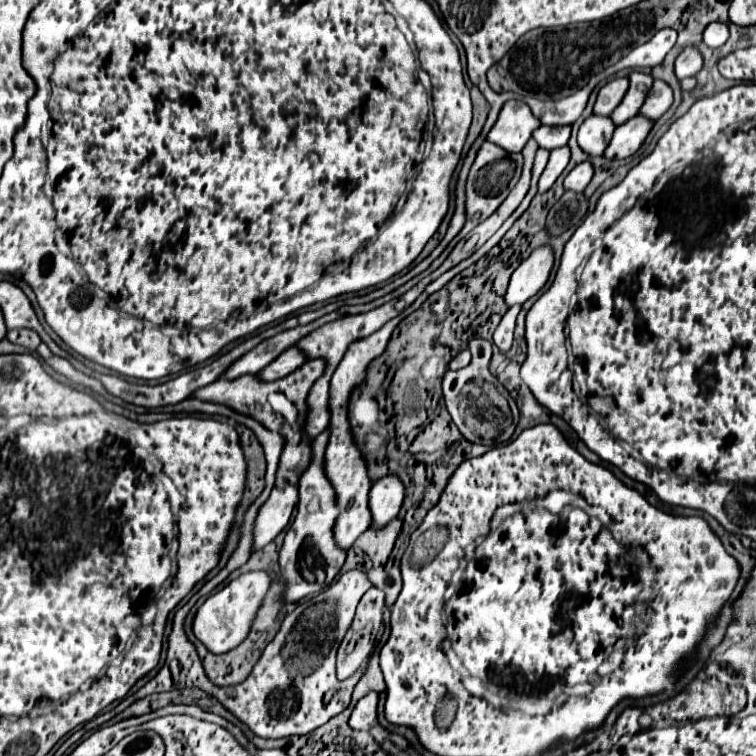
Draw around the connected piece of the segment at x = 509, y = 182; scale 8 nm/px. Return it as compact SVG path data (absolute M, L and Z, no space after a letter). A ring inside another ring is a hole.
M485 141L475 157L475 163L471 165L467 185L465 185L465 209L467 209L467 221L459 233L459 237L465 237L473 227L477 227L481 221L485 221L509 195L509 191L515 187L523 167L523 157L521 153L513 155L503 151L501 147ZM517 173L517 175L515 175Z

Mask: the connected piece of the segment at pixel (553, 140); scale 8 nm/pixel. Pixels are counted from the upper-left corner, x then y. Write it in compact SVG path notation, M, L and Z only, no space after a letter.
M541 125L539 129L535 129L533 139L537 141L537 145L541 149L549 149L551 151L551 149L567 145L569 135L571 135L571 127L569 125L565 125L565 127L547 127L547 125Z

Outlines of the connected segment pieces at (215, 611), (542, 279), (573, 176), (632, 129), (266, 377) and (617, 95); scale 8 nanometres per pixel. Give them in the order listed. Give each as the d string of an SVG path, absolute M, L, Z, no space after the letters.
M251 571L229 585L225 585L221 591L215 595L209 595L205 603L197 609L195 619L193 619L193 635L211 651L211 653L227 653L235 649L249 633L253 617L263 601L263 595L269 587L271 577L265 571Z
M551 247L535 249L511 275L505 303L509 307L523 305L529 297L533 297L549 279L553 267L553 251Z
M583 161L583 163L579 163L579 165L565 177L563 187L565 187L567 191L583 191L583 189L589 185L591 177L593 177L593 167L591 167L589 161Z
M641 115L619 125L613 133L609 147L605 149L605 157L607 159L625 159L625 157L633 155L643 145L651 127L653 127L653 121L647 121Z
M291 347L291 349L283 351L275 361L271 361L271 365L267 365L267 369L261 369L261 371L257 373L257 377L259 377L261 381L275 381L275 379L279 379L279 377L289 375L291 371L295 371L295 369L301 367L303 363L305 363L305 355L303 355L299 349Z
M627 77L613 79L613 81L609 81L607 85L603 85L603 87L599 89L599 95L597 95L593 113L595 113L595 115L601 115L601 117L607 117L607 115L621 103L627 87L629 87Z

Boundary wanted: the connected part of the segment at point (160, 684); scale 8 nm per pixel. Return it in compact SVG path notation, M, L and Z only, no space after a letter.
M349 571L337 579L329 589L321 591L319 595L307 597L303 603L297 605L295 611L291 611L283 623L275 639L265 647L261 659L253 667L247 681L243 681L237 687L215 687L199 661L197 651L187 641L183 633L183 619L189 613L191 603L183 607L173 621L173 629L168 637L168 650L166 659L177 659L181 667L179 681L173 682L168 662L164 664L159 673L145 684L136 693L126 697L115 709L102 713L87 722L83 727L68 738L70 742L75 739L78 742L82 736L93 729L101 727L117 714L124 711L136 700L154 693L167 692L172 689L185 689L185 687L199 687L207 695L213 695L229 713L233 713L241 723L245 723L257 737L263 739L279 739L289 735L307 735L313 729L327 723L331 717L347 709L351 701L353 687L359 677L351 677L347 681L339 681L335 677L335 653L337 647L349 629L355 607L363 593L371 587L369 579L359 571Z

